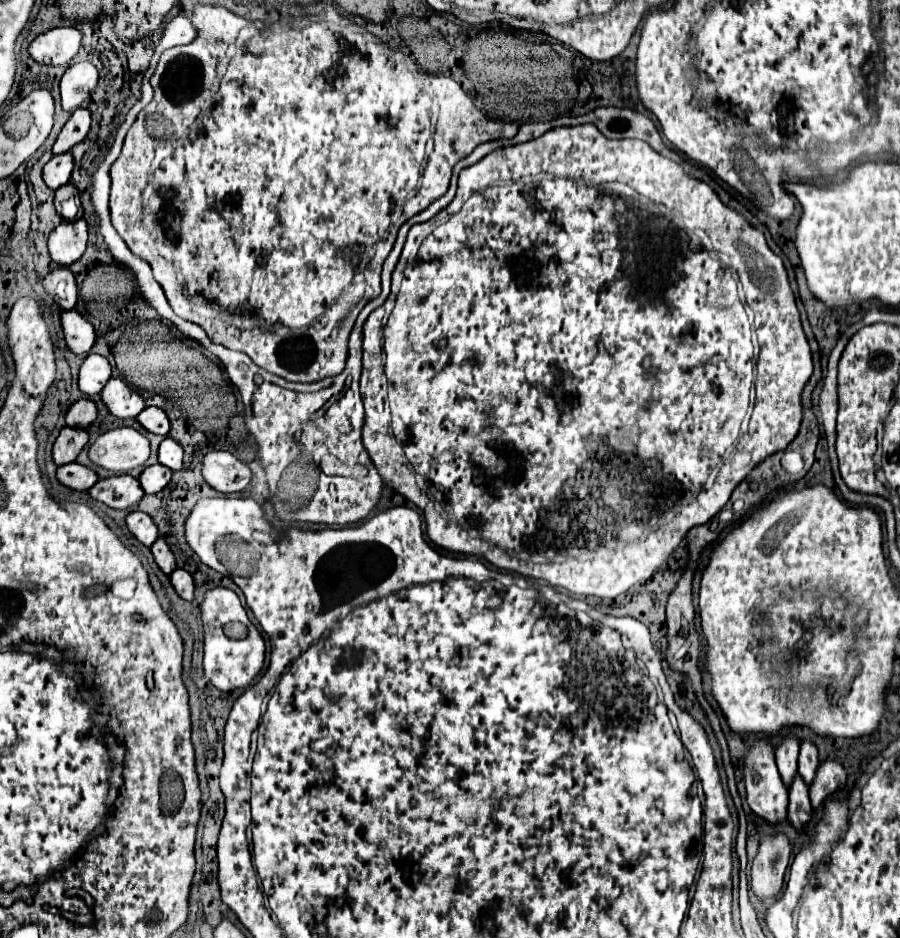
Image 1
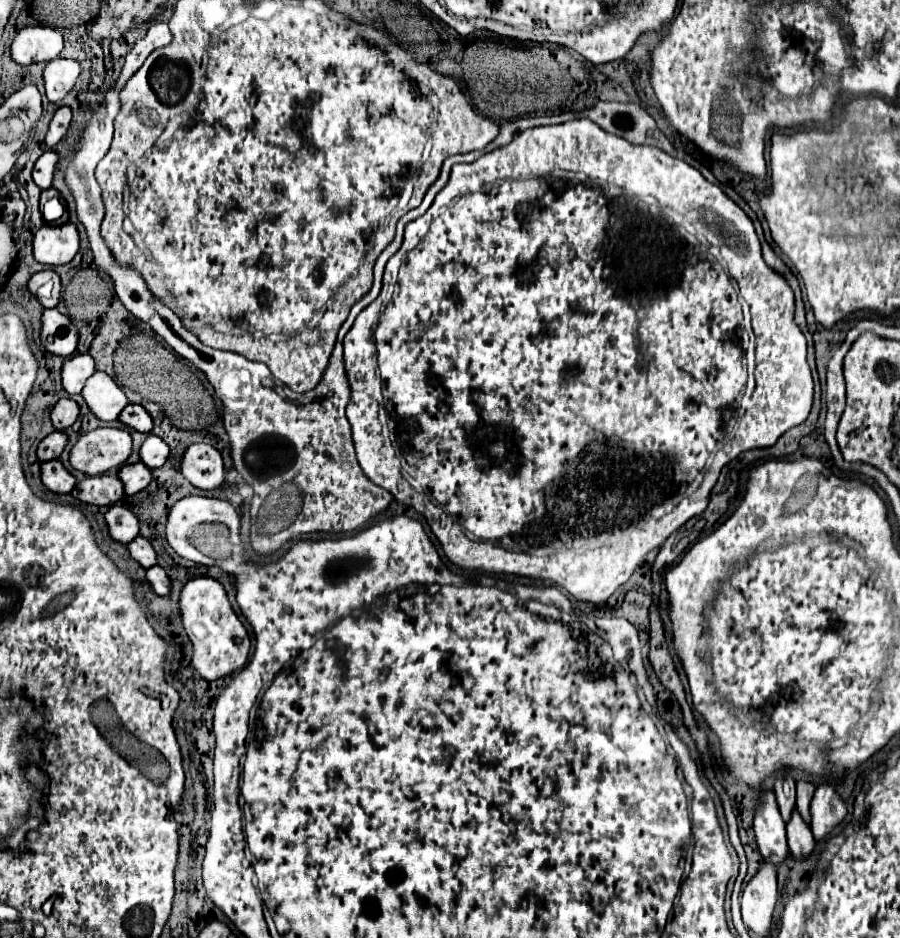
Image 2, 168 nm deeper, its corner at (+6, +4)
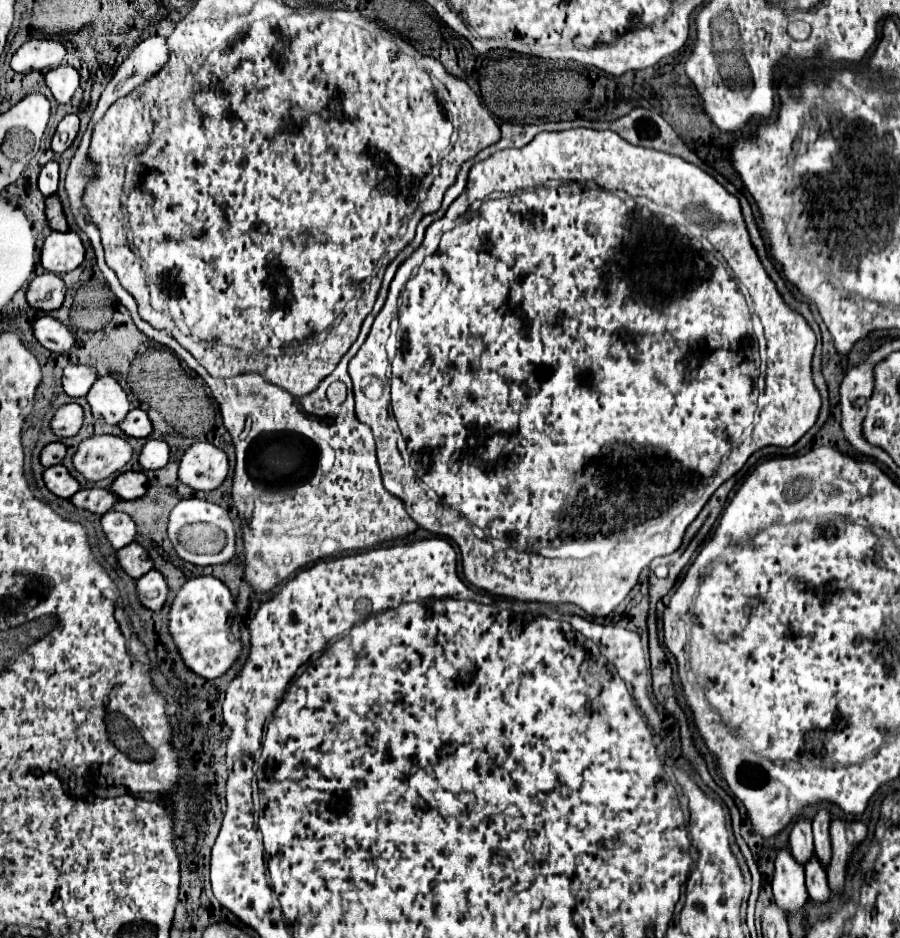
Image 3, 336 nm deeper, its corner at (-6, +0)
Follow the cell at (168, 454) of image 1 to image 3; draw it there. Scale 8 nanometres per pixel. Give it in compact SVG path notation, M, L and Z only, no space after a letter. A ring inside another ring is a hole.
M148 440L140 454L140 464L144 470L164 468L170 460L170 446L162 440Z

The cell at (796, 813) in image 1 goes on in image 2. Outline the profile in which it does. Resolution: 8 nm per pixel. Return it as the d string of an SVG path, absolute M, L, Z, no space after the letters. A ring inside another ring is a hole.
M798 812L792 814L792 820L786 824L786 832L788 832L788 846L790 846L792 858L796 862L806 860L812 854L816 842L814 842L810 828L804 824L804 820L800 818Z

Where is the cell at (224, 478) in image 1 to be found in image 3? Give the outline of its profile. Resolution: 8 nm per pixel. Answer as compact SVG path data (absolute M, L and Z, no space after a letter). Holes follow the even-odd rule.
M196 442L184 452L178 476L190 488L210 492L222 486L228 476L228 470L230 462L224 450L208 442Z

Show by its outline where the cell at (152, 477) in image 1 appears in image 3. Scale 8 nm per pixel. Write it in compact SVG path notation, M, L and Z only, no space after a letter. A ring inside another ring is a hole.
M124 472L112 482L110 490L116 492L122 500L142 498L148 490L148 476L144 472Z

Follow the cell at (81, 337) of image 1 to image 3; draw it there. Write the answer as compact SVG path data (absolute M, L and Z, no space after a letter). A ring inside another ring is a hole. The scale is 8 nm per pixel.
M42 316L34 322L34 336L44 348L56 354L70 354L76 346L76 338L70 328L52 316Z

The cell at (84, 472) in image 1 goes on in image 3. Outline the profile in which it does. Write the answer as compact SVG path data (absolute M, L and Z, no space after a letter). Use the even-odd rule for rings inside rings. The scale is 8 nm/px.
M64 464L46 468L44 482L46 482L48 490L54 492L60 498L72 498L80 490L80 484L76 482L76 478L70 476L70 472L68 472L68 468Z

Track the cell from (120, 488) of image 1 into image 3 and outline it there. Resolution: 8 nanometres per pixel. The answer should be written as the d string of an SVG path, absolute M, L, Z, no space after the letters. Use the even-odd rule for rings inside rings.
M86 488L86 490L78 490L70 502L78 508L84 508L84 510L90 510L90 512L96 512L96 514L106 514L108 510L114 508L114 504L118 502L120 498L106 490L106 488Z

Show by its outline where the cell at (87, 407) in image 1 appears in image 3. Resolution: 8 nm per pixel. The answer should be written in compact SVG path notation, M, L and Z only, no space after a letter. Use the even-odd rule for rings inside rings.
M76 402L64 404L52 418L52 430L60 438L74 436L82 428L82 420L84 420L84 410L80 404Z

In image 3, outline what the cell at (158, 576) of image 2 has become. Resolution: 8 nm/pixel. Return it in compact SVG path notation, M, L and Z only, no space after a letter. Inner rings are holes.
M150 570L142 578L138 578L136 588L138 588L140 600L146 608L162 610L162 606L168 598L168 584L166 584L166 578L158 570Z

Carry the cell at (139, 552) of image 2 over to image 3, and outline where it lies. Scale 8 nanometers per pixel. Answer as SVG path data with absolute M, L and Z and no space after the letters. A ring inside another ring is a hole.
M132 542L132 544L124 546L122 550L116 552L116 556L118 556L118 562L124 568L124 572L130 574L132 578L140 578L154 568L154 562L148 556L146 548L138 542Z

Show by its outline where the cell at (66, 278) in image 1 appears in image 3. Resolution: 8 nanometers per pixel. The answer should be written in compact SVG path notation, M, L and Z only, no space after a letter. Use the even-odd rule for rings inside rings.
M44 272L42 276L36 276L26 292L28 304L36 310L56 310L62 306L64 302L64 294L66 294L66 286L64 280L58 274L52 272Z

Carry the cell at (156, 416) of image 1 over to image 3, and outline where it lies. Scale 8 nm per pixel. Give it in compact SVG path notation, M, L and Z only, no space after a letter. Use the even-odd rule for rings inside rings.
M134 408L128 412L128 416L122 420L120 424L122 432L126 436L136 436L136 438L148 438L152 434L152 422L148 418L148 412L146 410L140 410L140 408Z

